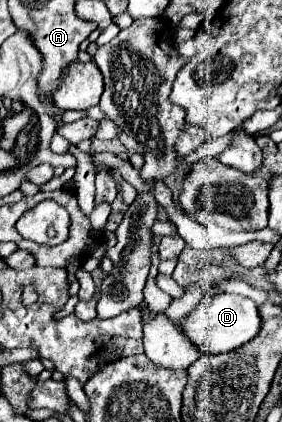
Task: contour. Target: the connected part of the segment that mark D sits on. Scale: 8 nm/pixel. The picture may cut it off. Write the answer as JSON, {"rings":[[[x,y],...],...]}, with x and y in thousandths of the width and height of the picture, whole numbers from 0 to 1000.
{"rings":[[[777,694],[777,699],[720,699],[713,718],[663,742],[656,756],[635,761],[635,775],[649,794],[677,808],[677,818],[706,836],[734,841],[777,841],[777,836],[812,836],[918,789],[918,737],[904,732],[904,718],[876,704],[855,699],[812,699],[812,694]]]}

